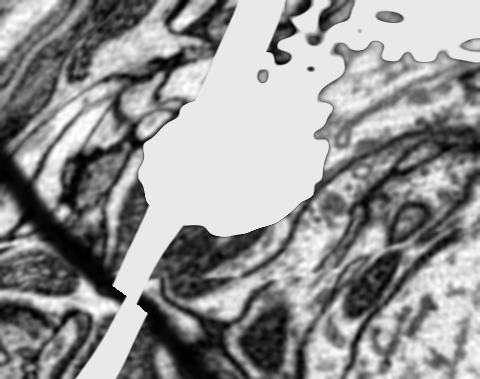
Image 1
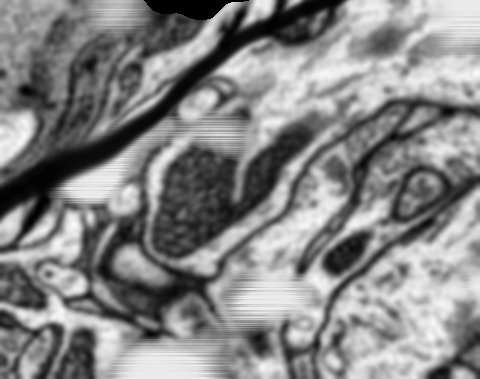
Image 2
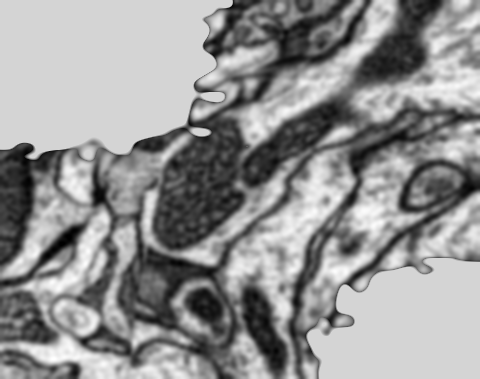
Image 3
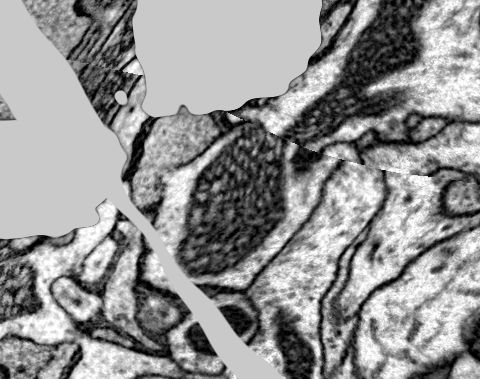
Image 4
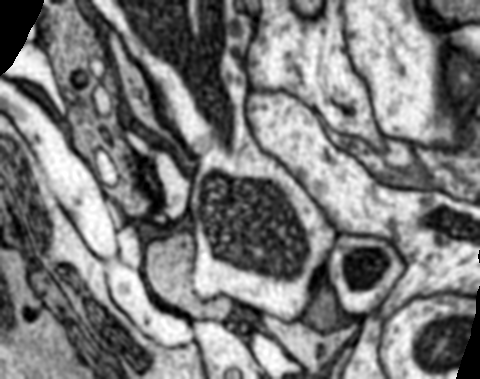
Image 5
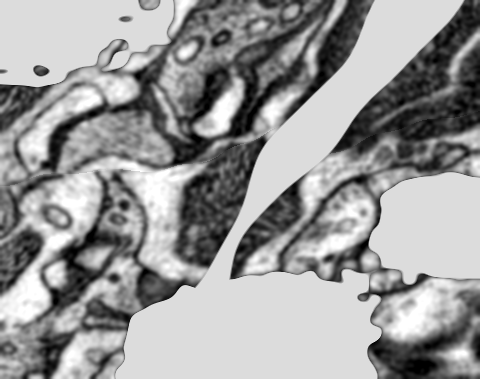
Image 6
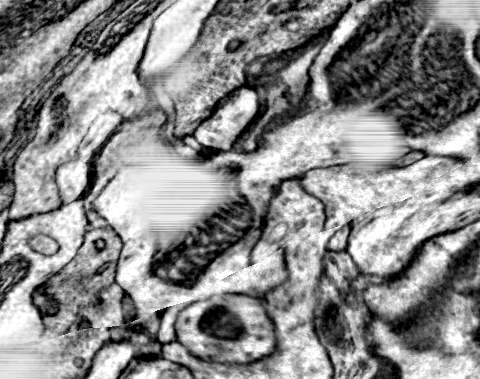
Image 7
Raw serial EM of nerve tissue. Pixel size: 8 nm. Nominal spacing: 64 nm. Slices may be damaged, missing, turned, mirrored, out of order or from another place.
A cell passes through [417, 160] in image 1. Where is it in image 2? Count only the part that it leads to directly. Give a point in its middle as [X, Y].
[419, 116]

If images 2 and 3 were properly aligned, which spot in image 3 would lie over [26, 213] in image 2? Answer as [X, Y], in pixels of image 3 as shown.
[42, 254]

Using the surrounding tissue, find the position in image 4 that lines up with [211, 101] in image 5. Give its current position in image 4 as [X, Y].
[327, 112]

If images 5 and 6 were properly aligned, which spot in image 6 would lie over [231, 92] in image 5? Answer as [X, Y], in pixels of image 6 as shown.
[368, 160]

